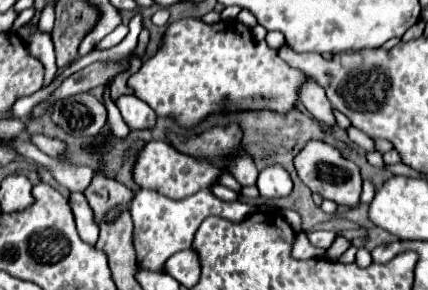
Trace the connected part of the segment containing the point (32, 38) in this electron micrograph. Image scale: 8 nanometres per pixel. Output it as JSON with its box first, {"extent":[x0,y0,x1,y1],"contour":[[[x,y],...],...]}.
{"extent":[18,23,56,85],"contour":[[[26,23],[24,27],[20,27],[18,35],[22,37],[22,41],[26,43],[26,47],[30,47],[32,57],[38,57],[42,61],[42,65],[46,67],[46,77],[44,77],[44,85],[48,85],[54,79],[56,73],[56,61],[54,61],[54,47],[52,47],[52,39],[48,33],[40,31],[38,27],[32,27],[30,23]]]}

